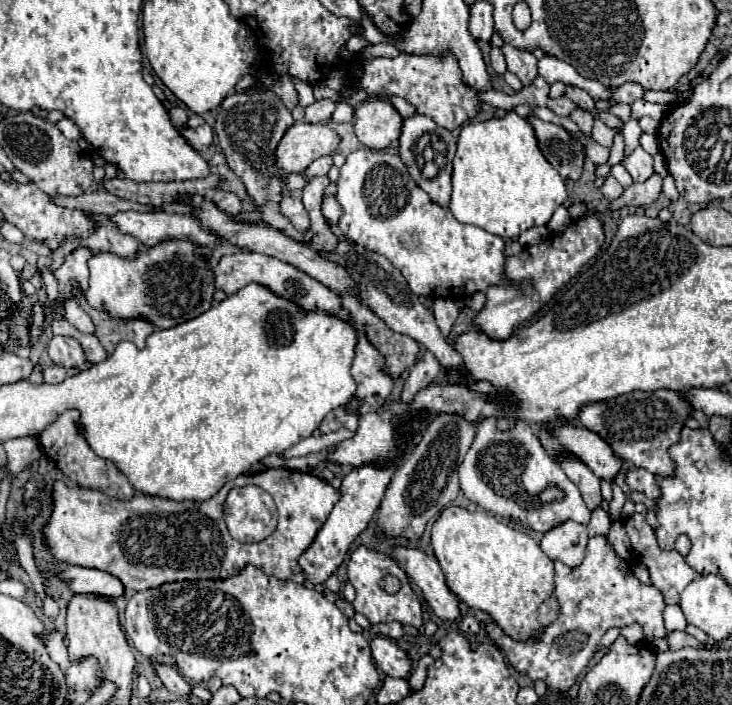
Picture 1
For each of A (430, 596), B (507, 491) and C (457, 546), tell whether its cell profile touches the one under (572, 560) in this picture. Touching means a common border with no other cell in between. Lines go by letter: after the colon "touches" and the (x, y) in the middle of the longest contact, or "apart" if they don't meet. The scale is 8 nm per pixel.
A: apart
B: touches (564, 522)
C: touches (545, 554)

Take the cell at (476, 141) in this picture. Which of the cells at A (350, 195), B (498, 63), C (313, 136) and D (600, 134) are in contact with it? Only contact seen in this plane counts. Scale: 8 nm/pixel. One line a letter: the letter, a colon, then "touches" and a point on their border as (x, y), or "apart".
A: touches (474, 225)
B: apart
C: apart
D: apart

